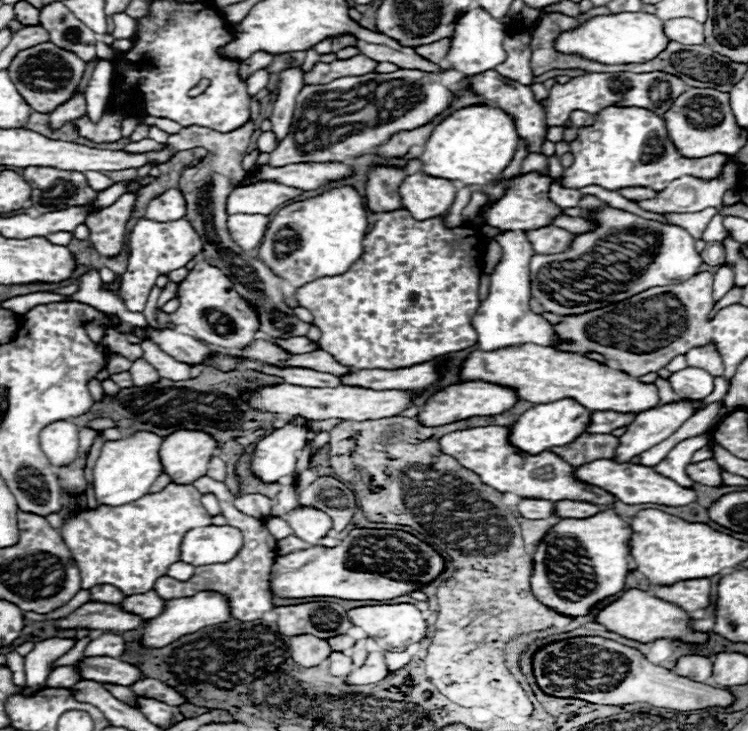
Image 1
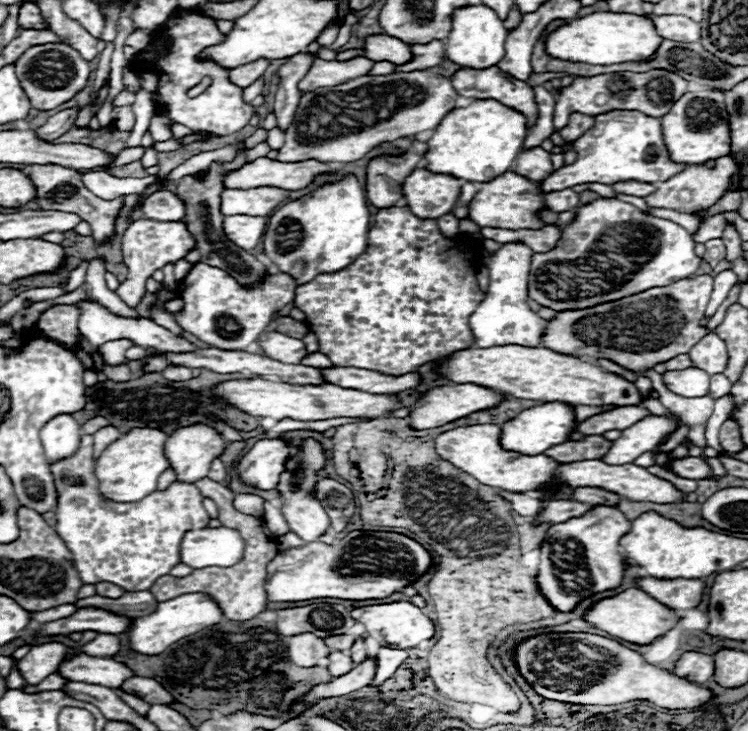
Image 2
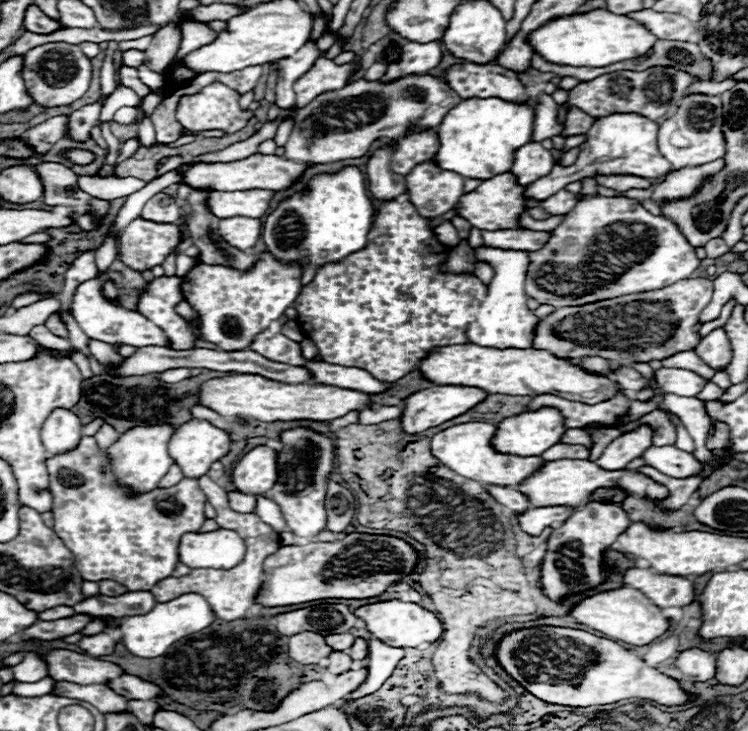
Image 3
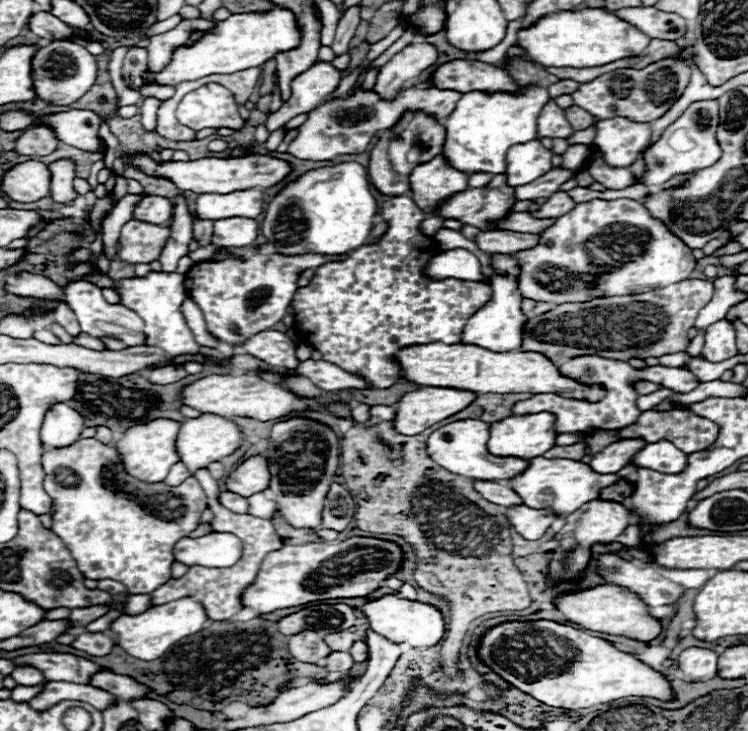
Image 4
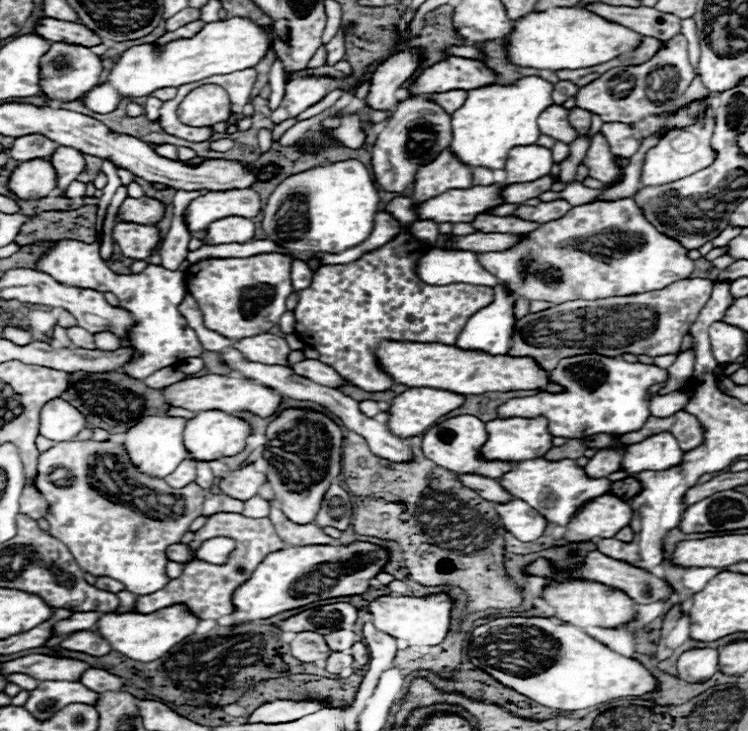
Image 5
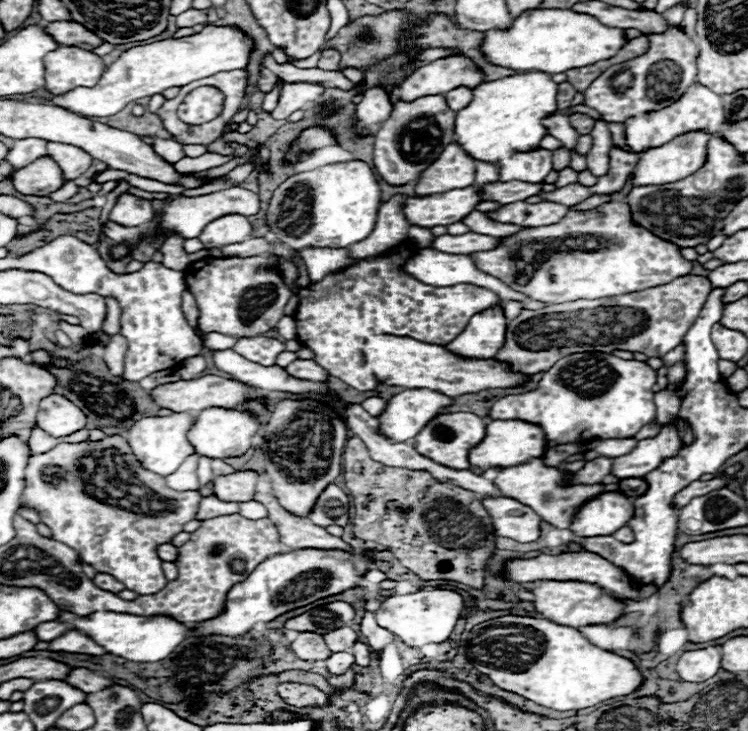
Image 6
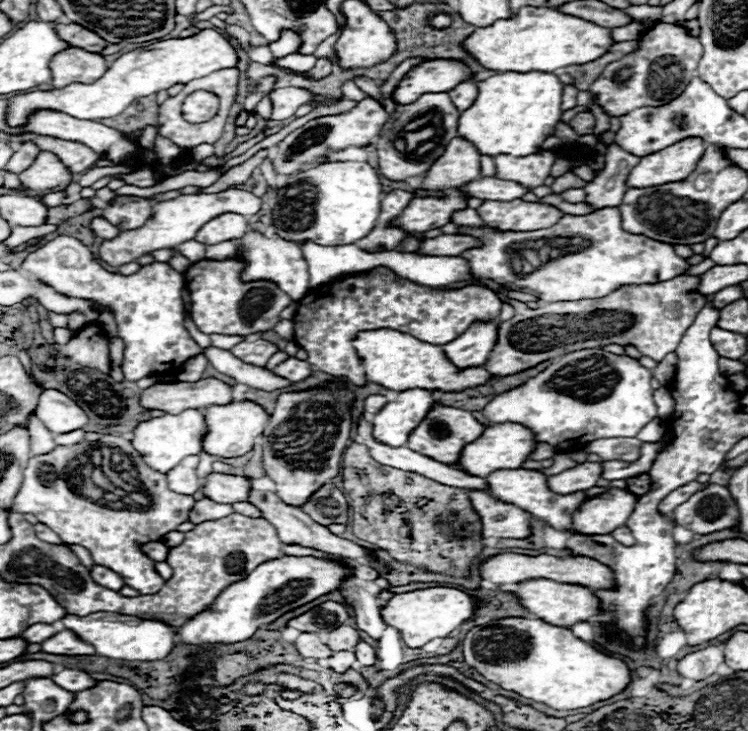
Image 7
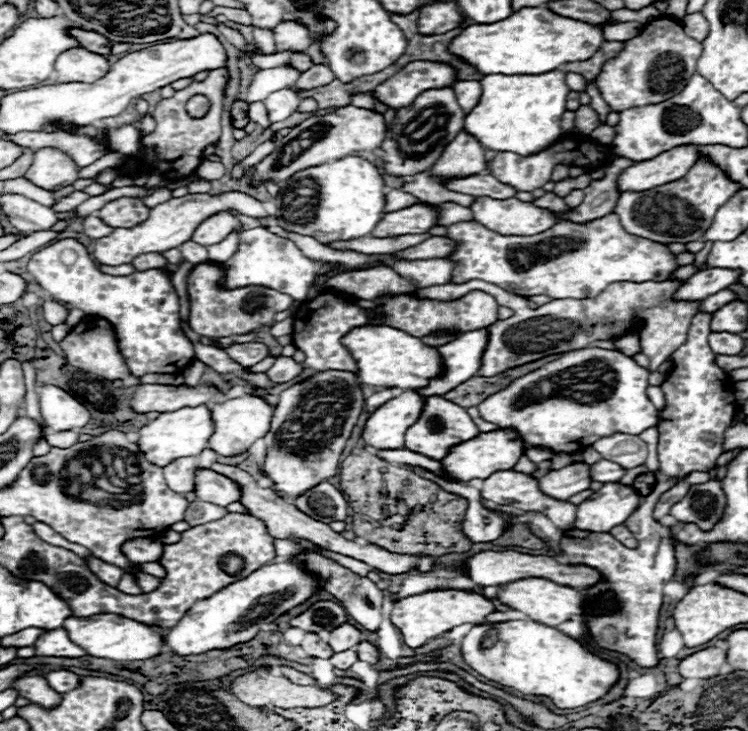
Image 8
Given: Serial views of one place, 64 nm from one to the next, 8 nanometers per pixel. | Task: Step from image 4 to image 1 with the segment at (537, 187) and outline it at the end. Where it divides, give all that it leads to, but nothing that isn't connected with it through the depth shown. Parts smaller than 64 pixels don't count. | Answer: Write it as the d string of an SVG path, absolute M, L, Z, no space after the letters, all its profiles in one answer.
M608 106L600 110L592 126L578 130L576 140L570 143L570 152L574 155L574 164L568 166L562 174L564 186L600 186L614 192L632 186L644 186L660 192L668 182L680 176L714 180L720 176L728 158L732 158L726 154L712 154L708 158L684 158L680 152L676 152L664 118L652 110L636 106Z

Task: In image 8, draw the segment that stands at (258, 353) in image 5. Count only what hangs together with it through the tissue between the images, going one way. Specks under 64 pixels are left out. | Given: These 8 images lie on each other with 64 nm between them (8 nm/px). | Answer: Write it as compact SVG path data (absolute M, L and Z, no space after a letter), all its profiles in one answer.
M244 342L228 348L228 356L242 366L254 366L268 356L268 346L262 342Z

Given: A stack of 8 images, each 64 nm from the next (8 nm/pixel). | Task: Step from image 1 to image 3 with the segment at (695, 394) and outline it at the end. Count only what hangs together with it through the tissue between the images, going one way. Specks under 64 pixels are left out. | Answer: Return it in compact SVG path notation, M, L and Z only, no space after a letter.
M660 368L654 374L664 392L672 392L678 396L696 396L708 384L708 380L704 380L700 374L692 370Z

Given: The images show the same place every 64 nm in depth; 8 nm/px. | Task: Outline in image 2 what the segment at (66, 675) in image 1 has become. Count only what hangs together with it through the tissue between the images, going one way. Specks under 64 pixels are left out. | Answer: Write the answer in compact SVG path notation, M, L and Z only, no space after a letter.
M54 672L54 674L50 674L44 682L40 682L40 686L26 686L22 692L26 692L26 694L36 694L36 692L44 692L44 690L60 690L62 686L66 686L70 680L66 680L66 678L62 678L58 672Z

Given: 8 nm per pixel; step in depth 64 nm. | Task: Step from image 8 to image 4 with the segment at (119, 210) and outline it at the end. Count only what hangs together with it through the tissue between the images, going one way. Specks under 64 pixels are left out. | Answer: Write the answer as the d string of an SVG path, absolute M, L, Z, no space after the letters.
M146 196L134 210L134 218L150 224L168 224L174 214L174 204L162 196Z

